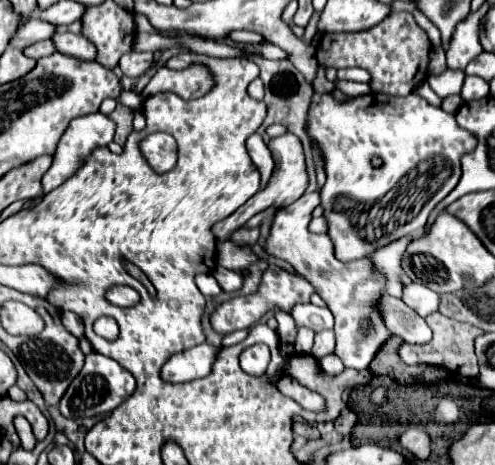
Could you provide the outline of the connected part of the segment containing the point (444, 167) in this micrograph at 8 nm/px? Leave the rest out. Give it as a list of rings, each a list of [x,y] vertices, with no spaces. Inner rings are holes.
[[[315,92],[315,94],[313,94],[313,104],[309,106],[309,116],[307,116],[307,128],[305,128],[305,130],[307,130],[309,138],[313,138],[313,140],[319,144],[319,148],[321,148],[321,152],[323,152],[323,158],[325,158],[327,182],[325,182],[325,186],[321,188],[321,206],[325,208],[325,218],[327,218],[327,222],[329,222],[329,236],[333,238],[335,252],[337,252],[337,258],[339,258],[341,262],[359,260],[361,256],[369,256],[369,254],[373,254],[373,250],[377,250],[377,248],[381,248],[381,246],[385,246],[385,244],[391,244],[393,240],[397,240],[397,238],[401,238],[401,236],[405,236],[405,234],[409,234],[409,232],[419,232],[419,230],[425,226],[431,210],[457,186],[459,176],[461,176],[461,174],[459,174],[461,154],[471,152],[471,150],[475,148],[475,144],[477,144],[477,138],[475,138],[471,132],[465,132],[463,128],[457,128],[457,122],[455,122],[455,116],[453,116],[453,114],[449,114],[449,112],[445,112],[445,110],[441,110],[441,108],[431,106],[425,98],[421,98],[421,96],[415,94],[415,92],[411,92],[409,96],[403,96],[403,98],[393,98],[393,96],[385,96],[385,94],[367,94],[367,96],[351,98],[349,102],[343,102],[343,104],[341,104],[341,102],[335,102],[333,96],[327,94],[327,92],[325,92],[325,94]],[[373,156],[381,156],[381,158],[383,158],[383,166],[381,166],[381,168],[373,168],[373,166],[371,166],[371,158],[373,158]],[[395,186],[397,186],[397,196],[393,198],[393,196],[391,196],[391,190],[393,190]]]

